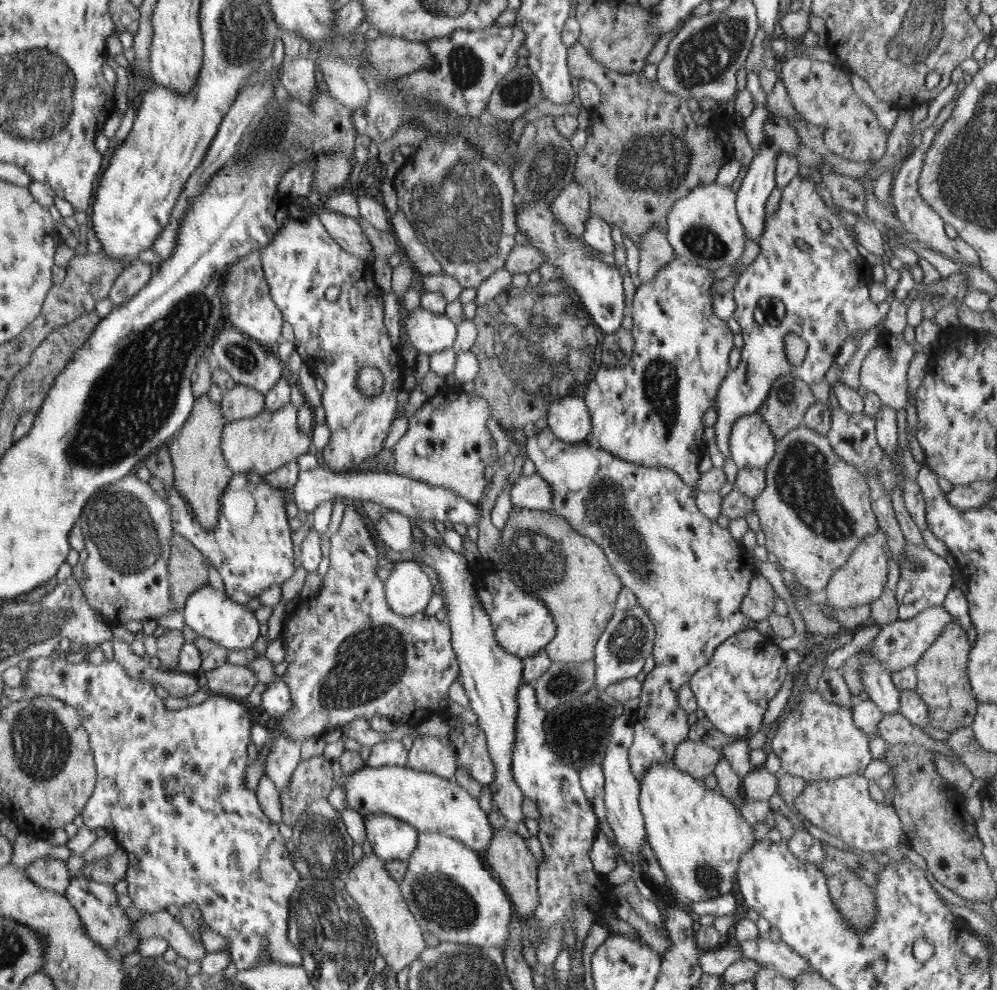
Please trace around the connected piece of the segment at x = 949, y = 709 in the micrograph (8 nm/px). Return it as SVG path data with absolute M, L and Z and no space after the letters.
M957 621L951 622L915 664L917 670L915 690L930 710L930 724L933 728L953 733L962 727L971 726L974 722L978 702L972 693L967 675L971 648L967 632Z

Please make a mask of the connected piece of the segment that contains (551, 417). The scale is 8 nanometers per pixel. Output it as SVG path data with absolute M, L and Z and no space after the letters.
M566 397L549 406L546 422L553 435L565 443L584 442L591 432L591 418L583 397Z

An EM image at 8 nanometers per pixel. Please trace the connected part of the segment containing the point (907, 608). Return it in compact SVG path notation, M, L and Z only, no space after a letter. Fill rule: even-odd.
M906 541L906 559L899 565L900 580L896 585L895 596L899 601L899 618L908 620L914 618L919 612L930 607L937 607L943 604L946 595L953 587L953 568L948 565L945 558L930 551L926 545L916 547Z

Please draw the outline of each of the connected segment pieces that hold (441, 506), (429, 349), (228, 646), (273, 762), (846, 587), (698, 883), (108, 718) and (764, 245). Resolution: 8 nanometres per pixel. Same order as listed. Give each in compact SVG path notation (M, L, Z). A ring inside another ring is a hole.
M324 465L314 470L302 470L298 473L298 481L294 484L294 501L300 511L308 516L314 513L323 502L334 500L338 497L346 501L356 502L376 501L388 509L406 514L409 521L414 523L418 519L424 521L438 521L440 523L479 524L481 510L478 506L467 501L467 498L457 495L453 490L444 487L433 487L429 484L414 480L413 478L399 475L398 473L337 473Z
M414 309L406 320L407 335L418 353L431 355L450 349L457 337L457 324L445 315Z
M205 584L204 587L189 596L182 608L182 613L186 626L189 626L198 635L223 646L228 652L252 647L260 634L260 624L254 618L252 610L248 612L226 591L221 592L210 584Z
M284 734L278 736L277 740L273 743L273 752L266 760L265 769L266 774L279 794L286 792L288 782L294 774L294 770L301 762L301 748L300 744L286 738Z
M878 527L873 535L865 536L849 559L834 571L827 588L821 594L831 607L846 609L854 608L856 605L871 604L884 592L888 576L886 549L889 549L885 548L885 544L887 544L887 534Z
M672 763L652 764L640 780L639 807L645 820L647 841L664 871L673 893L690 900L702 902L730 893L737 881L737 868L744 853L750 851L756 841L753 828L740 814L736 803L726 799L717 790L709 790L702 779L681 772Z
M62 655L58 658L56 656L47 656L47 657L37 657L36 659L31 659L31 663L29 666L29 670L24 672L23 675L23 685L22 688L26 688L28 690L30 697L33 696L47 696L47 697L56 697L60 700L65 701L66 704L72 705L74 709L81 716L81 724L84 726L84 729L88 730L89 734L89 741L92 743L92 750L93 750L93 758L96 762L97 767L97 785L96 790L93 792L92 798L89 799L89 802L86 803L85 811L82 812L82 818L84 824L91 829L95 828L104 828L107 830L108 834L113 835L115 838L115 842L119 844L119 847L122 848L126 853L132 853L136 855L136 859L138 859L138 864L136 868L131 868L128 871L128 896L132 898L132 902L134 906L141 910L142 912L150 912L153 913L154 911L165 910L167 906L170 904L176 904L178 907L183 905L189 905L191 902L196 902L197 908L201 910L201 914L203 916L203 920L205 924L210 927L212 930L215 930L220 936L227 938L230 941L230 945L228 946L229 952L231 954L231 960L235 964L238 970L250 970L250 968L256 968L260 966L261 963L274 961L274 962L281 962L282 964L291 964L291 965L302 965L304 963L304 956L301 953L300 949L293 944L288 937L289 932L289 912L291 909L289 908L289 900L293 896L293 892L297 890L298 880L300 880L300 874L294 870L294 862L292 862L292 858L290 858L290 852L286 850L287 842L284 842L284 838L278 831L278 825L274 824L267 816L264 816L264 812L262 812L262 808L260 808L258 800L256 800L255 792L250 792L248 788L245 786L245 771L246 767L248 767L248 744L252 741L250 738L250 730L252 730L252 718L250 718L250 712L246 710L247 706L242 706L240 702L236 702L236 698L230 697L228 695L214 695L211 694L206 700L202 703L197 705L192 705L192 707L184 708L182 710L168 710L164 705L164 701L162 698L158 697L158 688L154 687L154 683L146 680L140 680L133 677L130 677L128 673L124 670L123 665L112 659L111 661L106 660L102 664L90 664L87 659L79 662L79 663L68 663L66 658ZM262 952L268 952L270 955L269 960L263 961L261 954Z
M806 174L796 175L783 189L778 210L765 216L765 228L759 240L761 252L752 265L739 274L734 286L736 311L733 318L741 326L744 345L741 349L740 364L729 372L718 389L714 408L718 411L715 426L716 444L722 456L729 457L729 438L731 428L739 416L756 413L766 400L774 381L783 375L799 377L811 386L825 378L828 369L835 361L844 341L859 329L874 328L884 322L889 312L889 304L884 301L874 304L870 300L870 285L874 283L871 265L860 255L855 232L849 231L844 221L838 219L830 207L820 197L816 184ZM796 240L802 240L809 248L802 250L796 246ZM789 334L798 334L808 342L808 354L800 367L790 366L784 350L785 338Z

